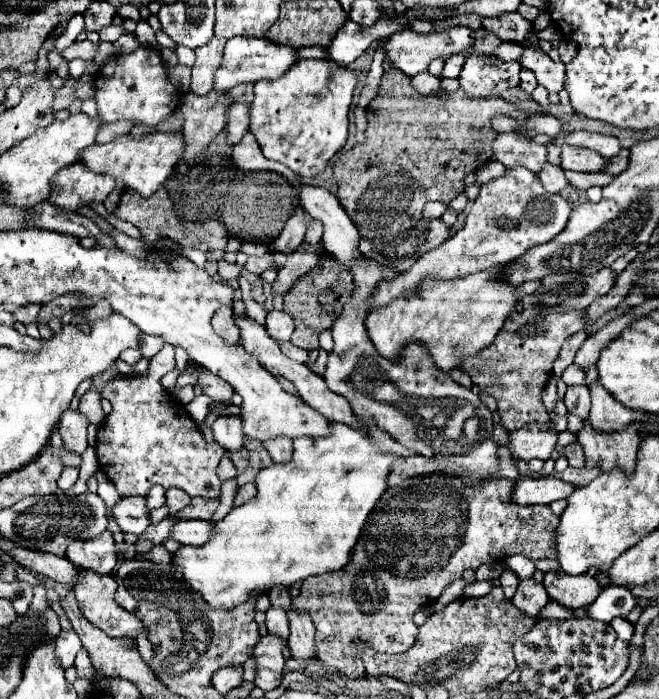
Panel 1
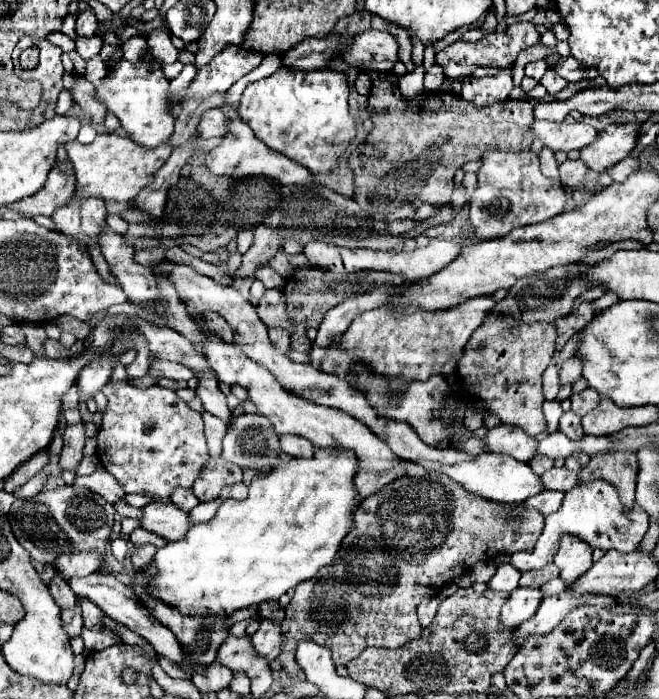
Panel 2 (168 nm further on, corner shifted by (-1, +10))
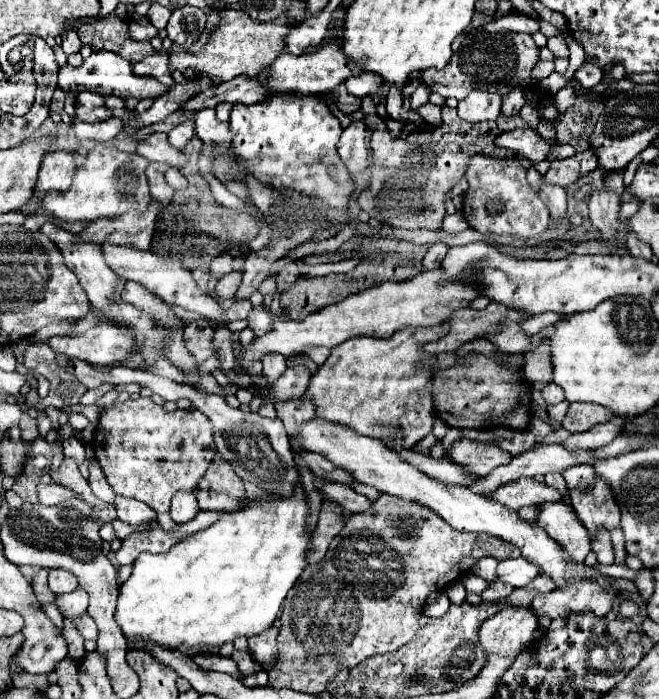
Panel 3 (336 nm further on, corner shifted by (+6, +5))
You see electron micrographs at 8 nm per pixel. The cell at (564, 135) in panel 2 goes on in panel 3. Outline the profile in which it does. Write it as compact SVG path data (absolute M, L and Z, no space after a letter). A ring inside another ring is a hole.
M528 127L502 133L502 135L496 137L494 143L496 143L498 147L510 149L510 151L514 151L514 153L530 159L532 163L542 161L542 159L546 157L546 153L554 147L552 141L542 139L536 131L532 131L532 129L528 129Z

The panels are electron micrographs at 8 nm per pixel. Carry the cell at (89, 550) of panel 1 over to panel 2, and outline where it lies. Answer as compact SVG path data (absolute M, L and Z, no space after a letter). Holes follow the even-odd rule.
M93 550L93 552L63 554L61 558L53 562L53 566L63 580L71 580L71 578L81 578L81 576L97 572L97 566L101 566L101 562L103 562L101 554Z

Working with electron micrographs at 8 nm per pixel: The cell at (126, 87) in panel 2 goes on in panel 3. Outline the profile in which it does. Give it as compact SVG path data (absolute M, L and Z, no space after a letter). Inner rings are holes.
M152 133L146 139L140 139L136 153L148 161L160 161L176 169L182 169L186 165L186 151L172 147L164 133Z

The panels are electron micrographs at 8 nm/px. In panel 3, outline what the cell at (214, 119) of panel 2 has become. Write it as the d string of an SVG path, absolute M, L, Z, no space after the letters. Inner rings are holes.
M192 119L176 125L176 127L174 127L172 131L168 131L166 135L168 135L168 139L170 139L170 143L172 143L174 147L184 149L186 143L188 143L188 141L192 139L192 135L194 135L194 123L192 123Z

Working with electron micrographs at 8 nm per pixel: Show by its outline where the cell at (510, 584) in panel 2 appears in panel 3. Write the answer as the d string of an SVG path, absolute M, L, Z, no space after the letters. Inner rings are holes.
M494 583L492 587L488 587L488 589L482 593L482 599L484 599L484 601L502 601L502 599L506 599L512 591L514 591L514 587L506 585L506 583Z

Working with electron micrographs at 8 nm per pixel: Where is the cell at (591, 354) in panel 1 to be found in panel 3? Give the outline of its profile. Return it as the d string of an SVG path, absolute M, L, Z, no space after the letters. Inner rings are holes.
M550 383L542 389L542 397L548 405L556 405L556 403L564 401L564 391L562 391L562 387L556 387L554 383Z

